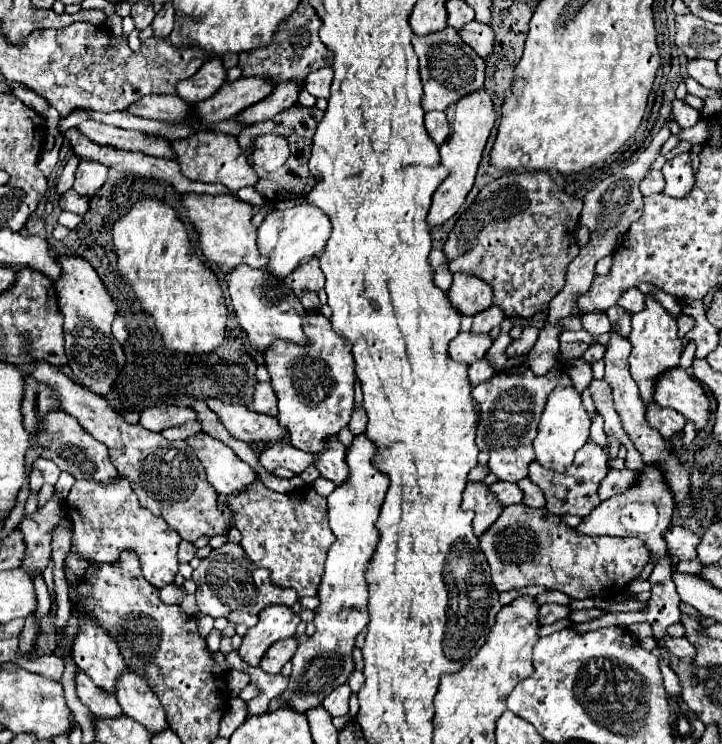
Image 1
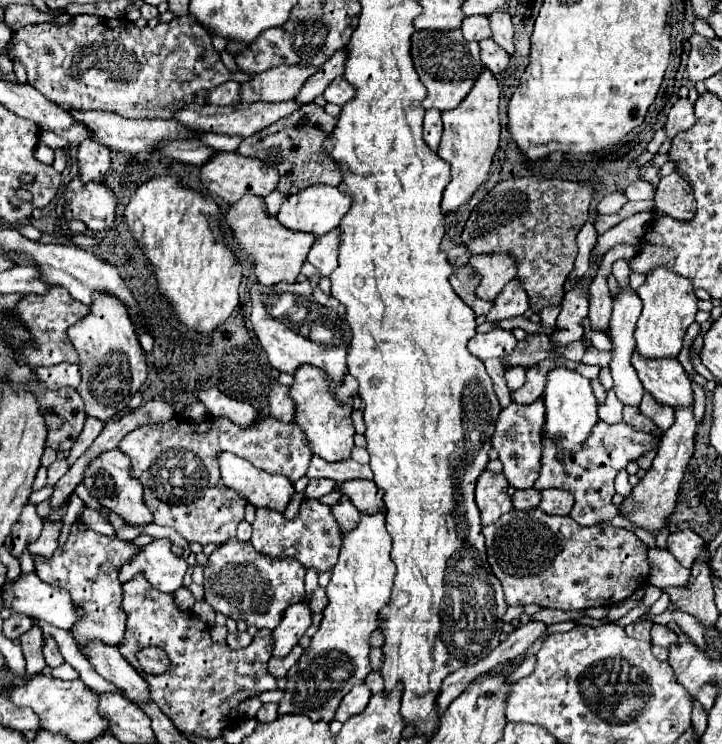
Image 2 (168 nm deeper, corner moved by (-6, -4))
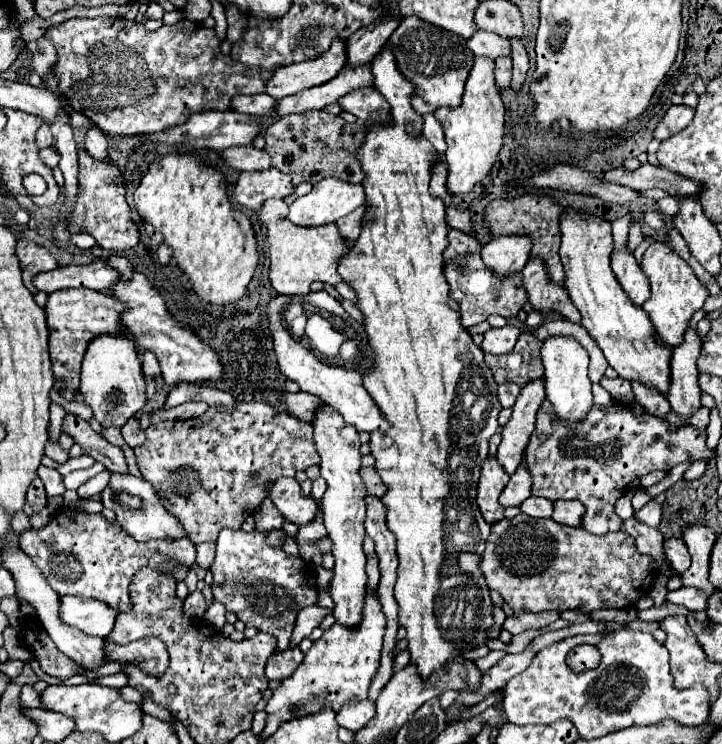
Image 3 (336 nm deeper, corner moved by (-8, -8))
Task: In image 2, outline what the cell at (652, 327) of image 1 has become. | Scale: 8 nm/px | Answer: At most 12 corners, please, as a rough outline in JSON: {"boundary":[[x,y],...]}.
{"boundary":[[654,268],[636,292],[644,358],[676,358],[698,312],[690,280]]}

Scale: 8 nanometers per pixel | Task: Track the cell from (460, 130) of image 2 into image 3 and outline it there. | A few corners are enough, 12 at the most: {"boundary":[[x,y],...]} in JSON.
{"boundary":[[474,58],[462,104],[438,108],[446,188],[464,198],[502,148],[494,60]]}

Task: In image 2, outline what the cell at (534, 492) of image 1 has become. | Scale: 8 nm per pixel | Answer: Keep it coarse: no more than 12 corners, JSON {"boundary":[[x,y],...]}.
{"boundary":[[542,490],[546,514],[568,516],[574,496],[562,490]]}

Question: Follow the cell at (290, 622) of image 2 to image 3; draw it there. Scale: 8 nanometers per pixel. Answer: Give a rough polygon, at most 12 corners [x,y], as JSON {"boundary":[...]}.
{"boundary":[[308,606],[298,612],[290,646],[296,648],[330,610]]}

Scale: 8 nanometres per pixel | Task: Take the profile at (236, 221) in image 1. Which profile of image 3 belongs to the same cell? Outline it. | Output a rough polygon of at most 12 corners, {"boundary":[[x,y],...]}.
{"boundary":[[282,200],[256,212],[270,244],[270,288],[340,282],[348,246],[336,224],[300,228]]}

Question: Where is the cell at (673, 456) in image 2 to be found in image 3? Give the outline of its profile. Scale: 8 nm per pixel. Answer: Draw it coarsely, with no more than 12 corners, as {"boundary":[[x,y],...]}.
{"boundary":[[696,328],[672,350],[672,412],[688,420],[700,404]]}

